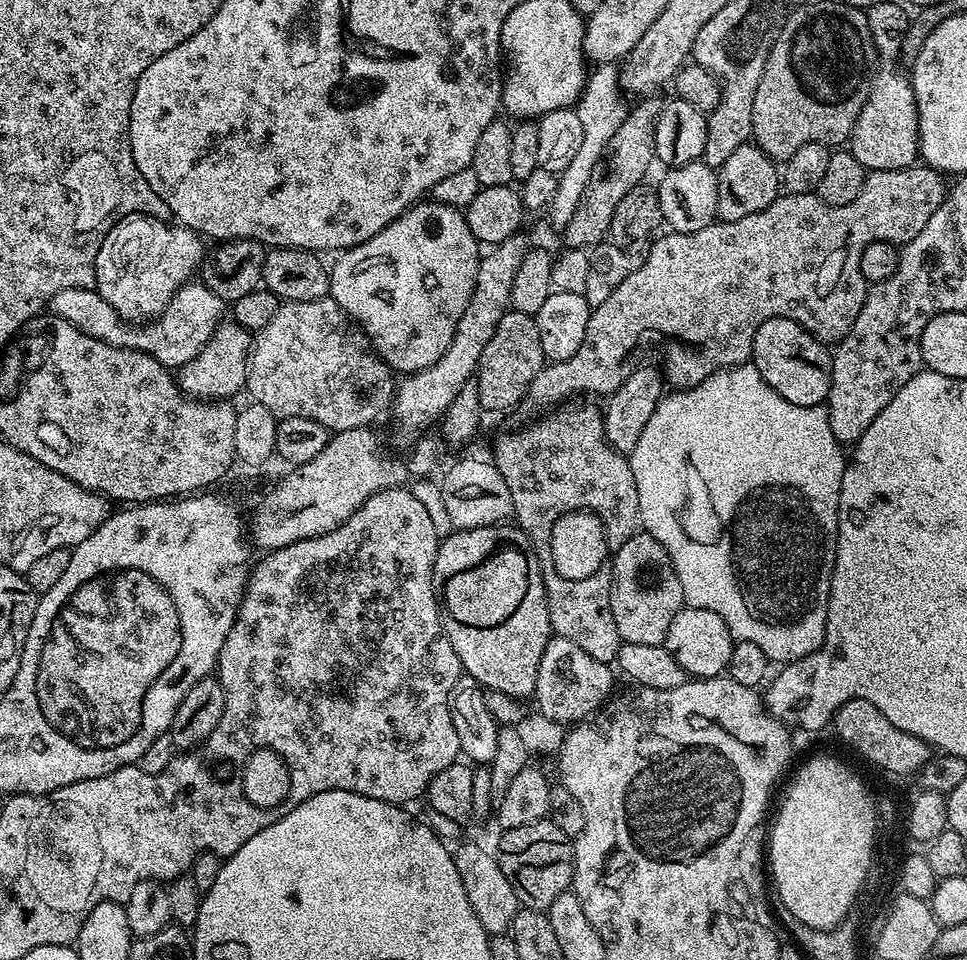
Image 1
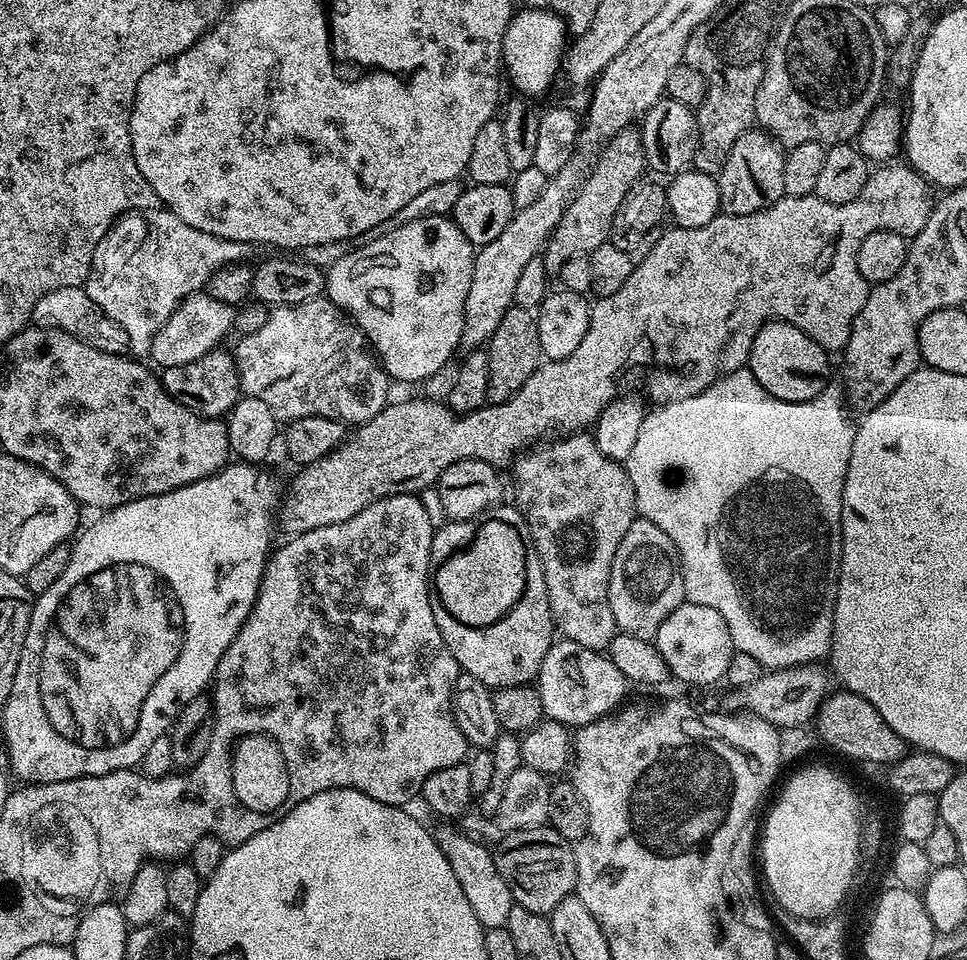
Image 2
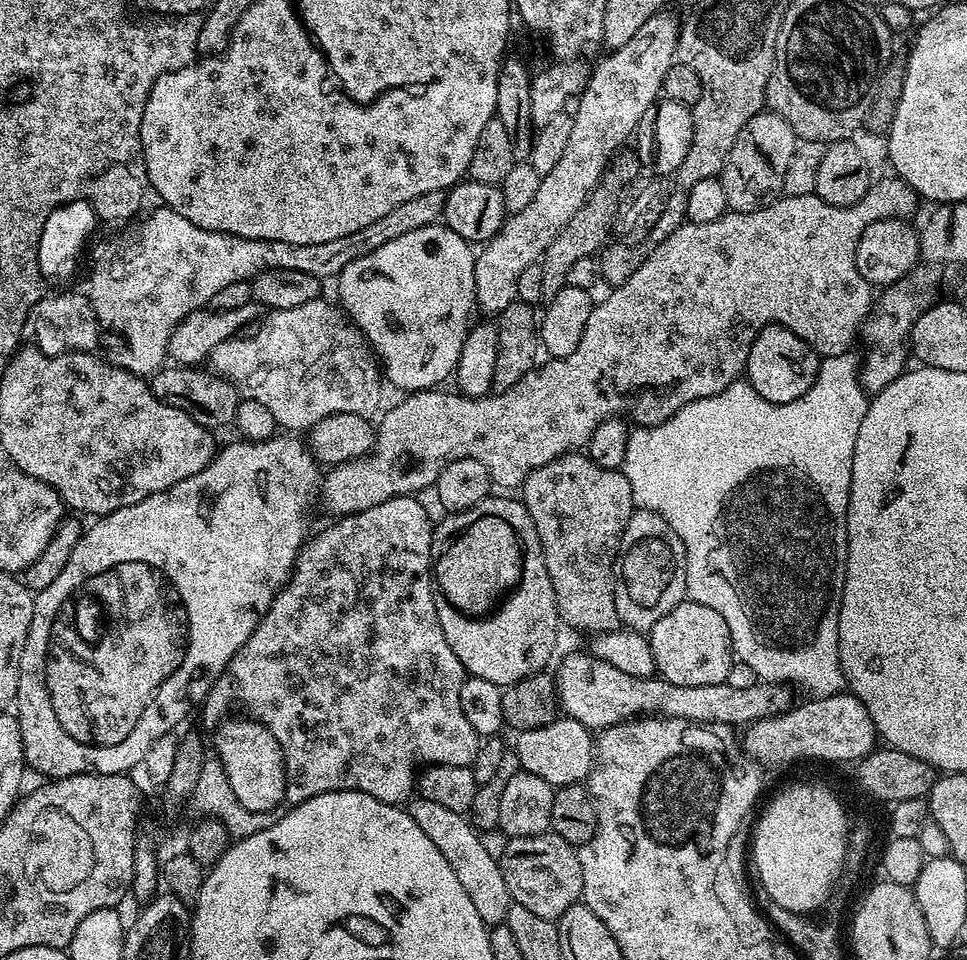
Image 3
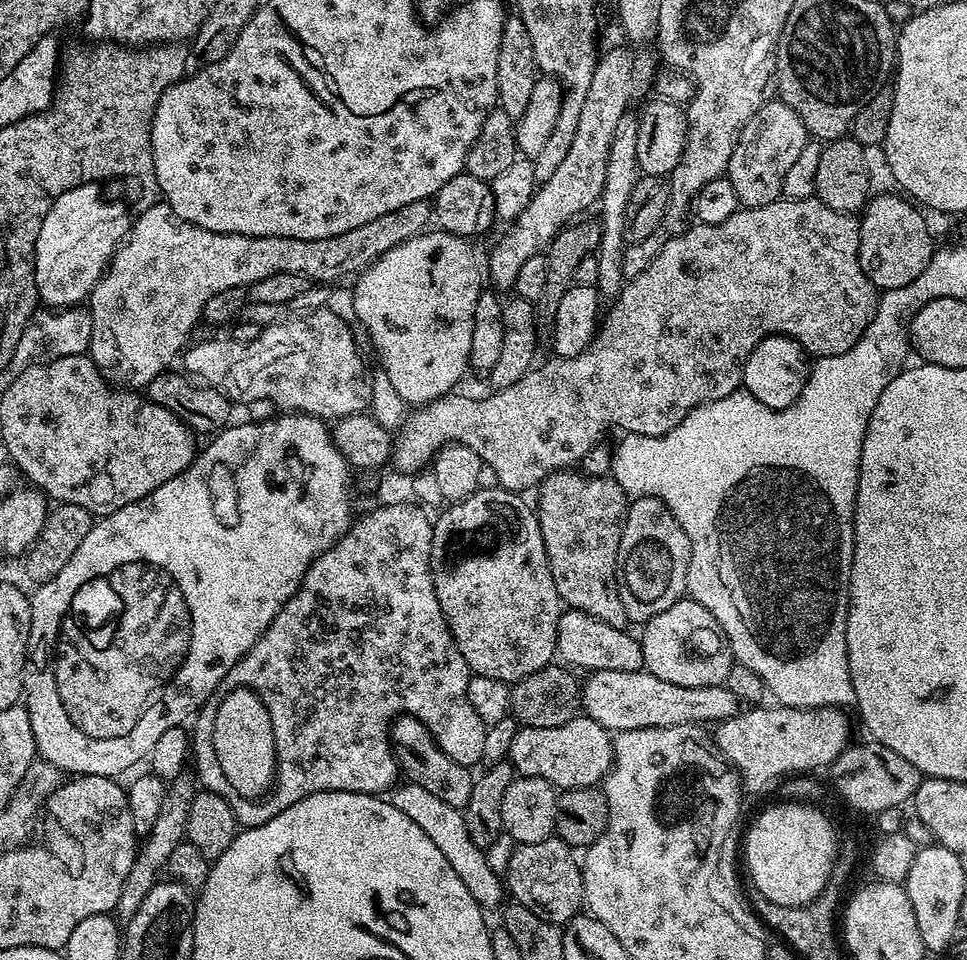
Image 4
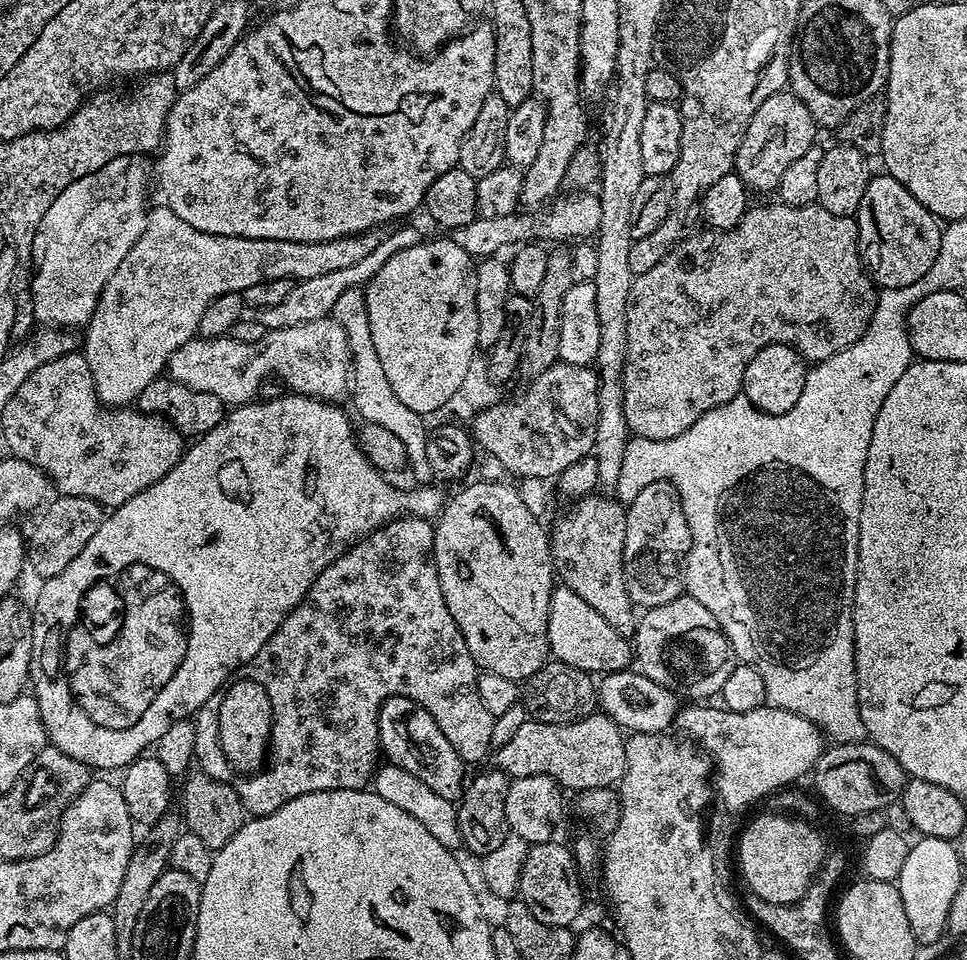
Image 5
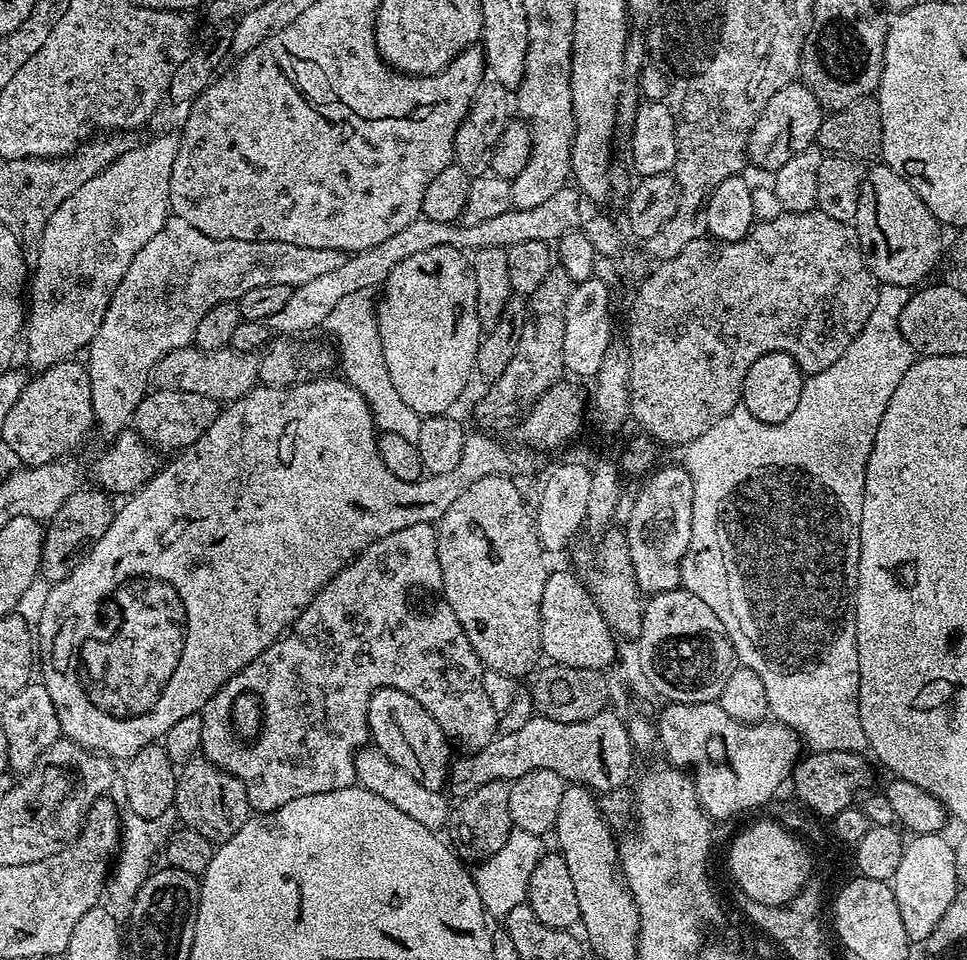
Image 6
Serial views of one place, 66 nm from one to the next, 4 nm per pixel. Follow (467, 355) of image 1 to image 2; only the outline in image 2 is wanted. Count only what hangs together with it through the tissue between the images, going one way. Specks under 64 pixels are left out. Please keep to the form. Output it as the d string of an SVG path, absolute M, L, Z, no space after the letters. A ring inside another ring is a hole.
M576 162L562 166L558 174L548 177L546 190L542 190L534 203L513 211L510 226L506 226L506 230L502 230L502 234L498 234L494 242L479 245L478 251L472 257L470 290L466 293L464 325L460 339L461 349L478 350L492 339L494 330L498 330L498 322L506 318L506 310L515 305L518 278L522 275L522 270L543 253L550 234L556 229L568 203L576 195L576 189L580 187L585 172L585 165Z

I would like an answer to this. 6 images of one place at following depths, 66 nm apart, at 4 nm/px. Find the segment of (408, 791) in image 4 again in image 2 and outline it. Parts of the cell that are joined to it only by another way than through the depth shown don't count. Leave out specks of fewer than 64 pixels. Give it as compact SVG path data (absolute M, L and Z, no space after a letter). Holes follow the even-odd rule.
M444 822L440 829L435 829L434 835L442 854L450 862L450 870L454 870L454 878L458 878L458 886L462 886L462 894L466 894L466 902L470 902L470 910L474 910L474 918L485 930L503 928L510 918L510 910L514 903L510 894L510 886L506 886L506 878L498 874L496 857L488 852L472 836L451 828L451 823Z

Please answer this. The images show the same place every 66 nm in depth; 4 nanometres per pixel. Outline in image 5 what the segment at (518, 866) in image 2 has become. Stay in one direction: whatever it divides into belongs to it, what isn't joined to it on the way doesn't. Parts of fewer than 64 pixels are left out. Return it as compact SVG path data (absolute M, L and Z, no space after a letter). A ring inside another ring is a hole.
M556 843L534 844L529 847L526 860L522 862L518 896L526 906L530 906L530 914L534 914L538 922L546 922L546 926L566 928L575 925L575 920L579 918L580 911L584 908L584 888L580 885L582 872L576 867L576 858L572 855L571 847L567 843Z

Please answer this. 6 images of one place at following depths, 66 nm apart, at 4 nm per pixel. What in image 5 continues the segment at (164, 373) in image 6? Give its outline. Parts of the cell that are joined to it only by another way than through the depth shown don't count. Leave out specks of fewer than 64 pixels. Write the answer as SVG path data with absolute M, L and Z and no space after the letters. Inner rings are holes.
M326 315L289 328L265 331L261 340L249 344L233 340L231 335L217 336L214 340L190 339L170 354L166 372L179 384L214 394L228 406L249 403L257 395L260 383L272 375L297 396L336 402L344 391L349 391L352 356L346 331L331 315Z

